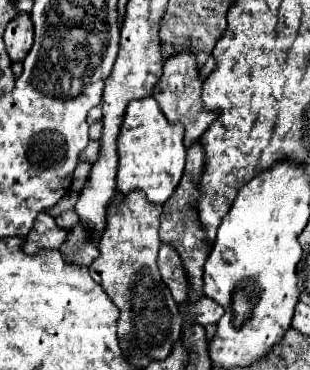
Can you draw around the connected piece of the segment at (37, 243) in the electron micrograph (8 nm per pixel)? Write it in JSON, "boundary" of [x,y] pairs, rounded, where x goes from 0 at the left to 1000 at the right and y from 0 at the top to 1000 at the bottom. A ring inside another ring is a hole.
{"boundary":[[[139,576],[113,592],[106,619],[94,624],[94,635],[81,641],[74,673],[87,684],[113,684],[126,673],[190,673],[190,662],[203,657],[216,624],[190,619],[177,608],[177,592],[158,576]]]}

